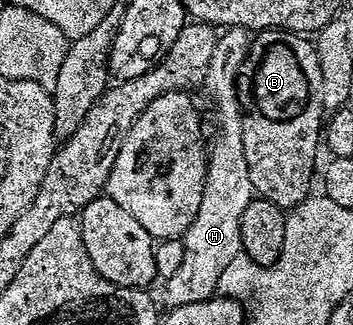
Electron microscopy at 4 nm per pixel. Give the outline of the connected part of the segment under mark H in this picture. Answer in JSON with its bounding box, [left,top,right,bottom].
[164,26,255,307]

